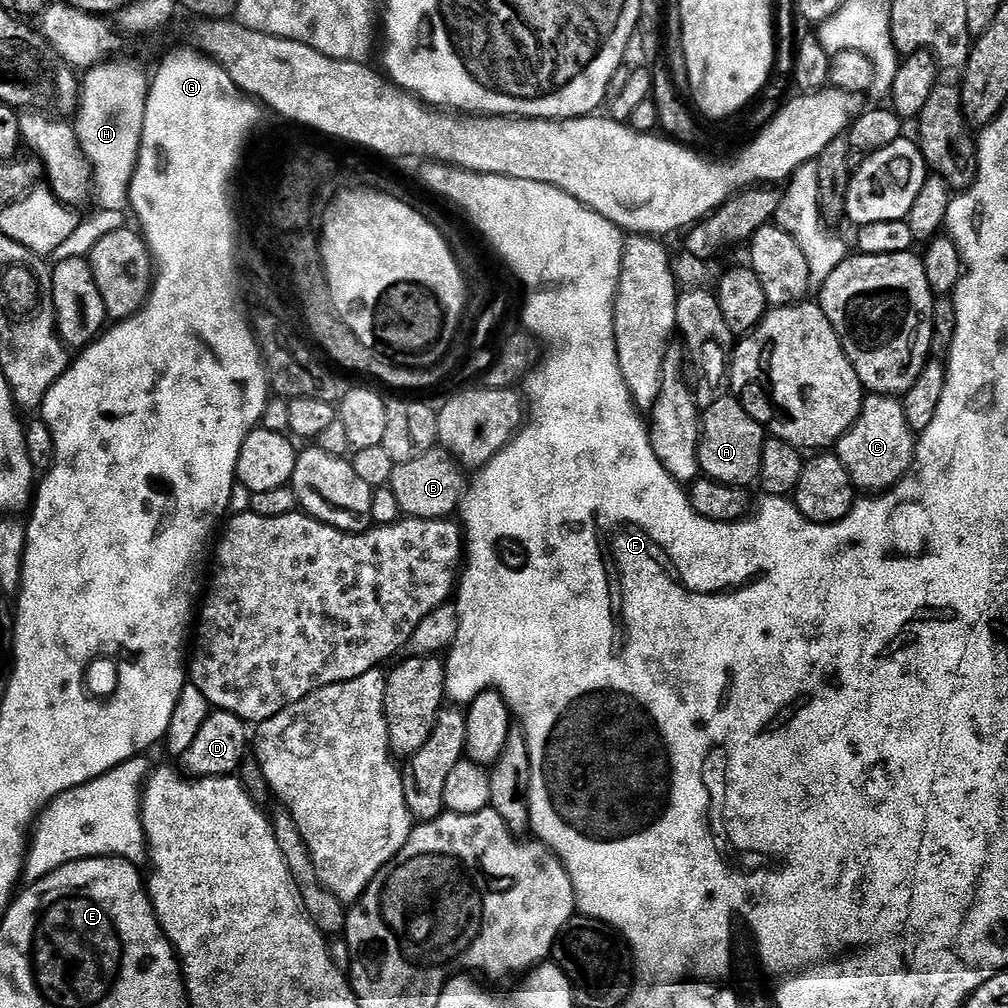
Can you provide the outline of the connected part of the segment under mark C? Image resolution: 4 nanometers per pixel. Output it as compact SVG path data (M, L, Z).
M865 395L860 409L860 417L853 422L848 433L834 446L834 454L840 460L849 479L852 480L853 489L864 491L864 494L883 494L896 487L909 468L916 455L916 440L908 420L904 417L906 408L897 397Z

